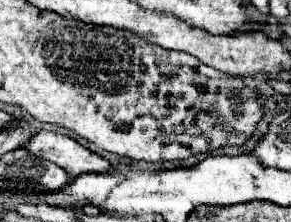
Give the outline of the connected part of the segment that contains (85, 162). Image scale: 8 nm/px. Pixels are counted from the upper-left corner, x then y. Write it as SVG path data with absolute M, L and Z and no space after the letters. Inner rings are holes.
M42 130L34 134L26 150L38 158L58 164L68 172L72 180L82 174L104 174L112 170L112 164L106 158L98 156L96 152L84 148L76 140L58 132Z

